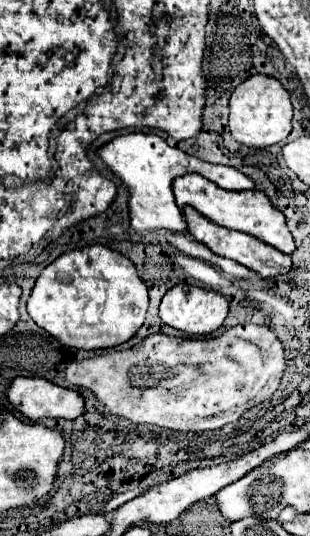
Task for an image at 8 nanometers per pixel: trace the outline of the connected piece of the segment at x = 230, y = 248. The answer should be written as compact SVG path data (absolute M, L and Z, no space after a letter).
M184 206L184 208L182 208L182 214L184 214L184 218L186 218L188 234L190 234L190 236L194 236L198 242L206 244L214 254L224 256L224 258L230 258L230 260L236 260L238 264L242 264L242 266L246 266L246 268L258 272L262 278L276 276L276 274L284 274L284 272L288 272L290 266L292 266L290 256L286 256L284 252L280 252L280 250L276 250L276 248L264 244L262 240L258 240L258 238L254 238L254 236L244 234L244 232L226 230L226 228L222 228L222 226L210 222L206 216L198 214L192 206Z

